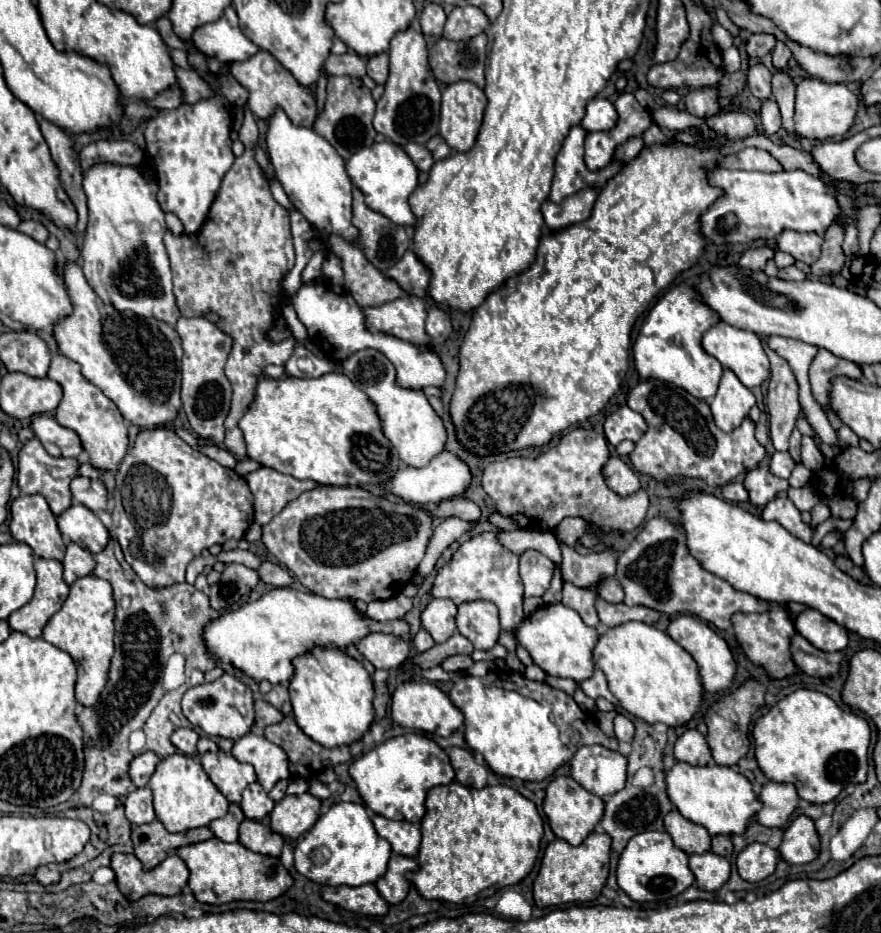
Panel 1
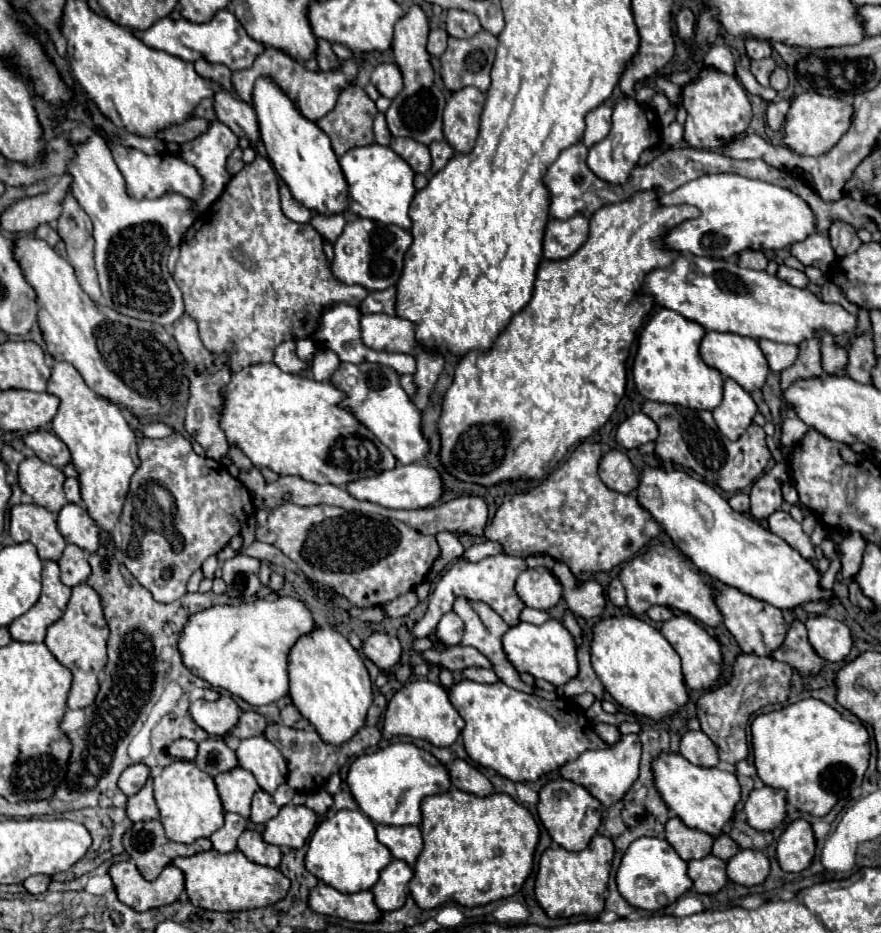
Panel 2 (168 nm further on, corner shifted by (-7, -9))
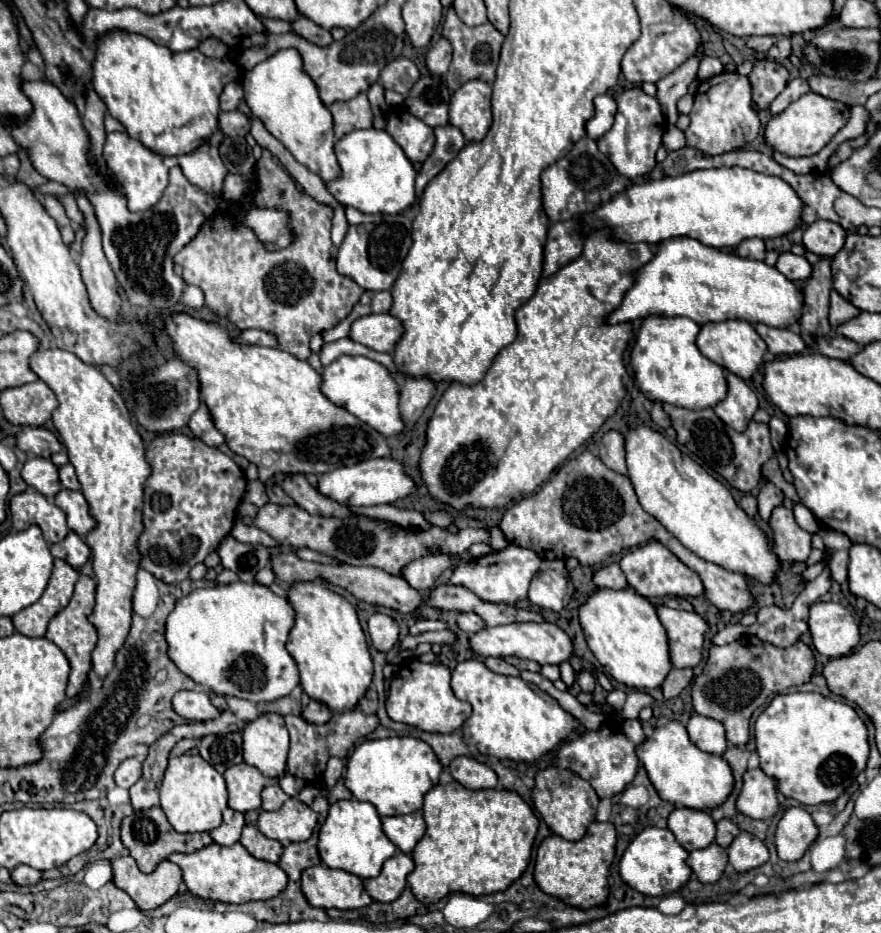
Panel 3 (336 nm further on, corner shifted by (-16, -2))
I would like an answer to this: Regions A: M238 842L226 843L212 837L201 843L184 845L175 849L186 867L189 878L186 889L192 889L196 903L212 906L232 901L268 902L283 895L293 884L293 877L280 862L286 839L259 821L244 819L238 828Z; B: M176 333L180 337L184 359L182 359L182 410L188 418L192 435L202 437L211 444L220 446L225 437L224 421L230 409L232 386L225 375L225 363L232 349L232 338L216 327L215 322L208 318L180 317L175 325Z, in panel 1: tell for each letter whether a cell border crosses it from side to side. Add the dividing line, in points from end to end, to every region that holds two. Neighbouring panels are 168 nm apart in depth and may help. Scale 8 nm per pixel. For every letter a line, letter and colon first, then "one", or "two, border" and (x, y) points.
A: two, border (238, 842), (250, 850), (277, 858)
B: one

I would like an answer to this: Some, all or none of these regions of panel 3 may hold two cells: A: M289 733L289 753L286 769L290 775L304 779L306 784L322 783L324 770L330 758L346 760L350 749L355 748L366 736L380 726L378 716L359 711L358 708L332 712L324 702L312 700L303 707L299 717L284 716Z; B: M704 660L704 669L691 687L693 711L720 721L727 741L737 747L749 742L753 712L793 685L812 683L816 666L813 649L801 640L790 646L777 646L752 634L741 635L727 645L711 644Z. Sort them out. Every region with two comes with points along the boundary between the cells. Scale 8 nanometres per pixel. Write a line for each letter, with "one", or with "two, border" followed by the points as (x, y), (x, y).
A: two, border (334, 713), (323, 723), (309, 722), (300, 716)
B: one

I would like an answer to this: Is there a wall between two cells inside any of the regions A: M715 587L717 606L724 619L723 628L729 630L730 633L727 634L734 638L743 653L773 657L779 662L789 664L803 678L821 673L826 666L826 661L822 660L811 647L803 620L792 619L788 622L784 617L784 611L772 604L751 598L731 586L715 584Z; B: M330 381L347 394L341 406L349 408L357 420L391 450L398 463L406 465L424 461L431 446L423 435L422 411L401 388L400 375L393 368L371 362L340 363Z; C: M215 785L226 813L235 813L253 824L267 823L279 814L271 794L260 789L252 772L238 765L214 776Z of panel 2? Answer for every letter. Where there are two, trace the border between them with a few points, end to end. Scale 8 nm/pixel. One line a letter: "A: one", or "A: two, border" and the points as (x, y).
A: two, border (789, 622), (782, 644), (772, 656)
B: one
C: two, border (260, 789), (251, 798), (248, 818)

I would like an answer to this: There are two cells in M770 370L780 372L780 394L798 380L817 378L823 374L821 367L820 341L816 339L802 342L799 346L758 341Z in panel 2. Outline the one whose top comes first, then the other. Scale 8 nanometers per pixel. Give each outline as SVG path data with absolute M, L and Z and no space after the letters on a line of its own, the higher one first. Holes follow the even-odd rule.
M813 339L802 342L799 345L799 349L801 349L799 359L789 368L782 370L780 374L779 392L781 395L798 380L817 378L823 374L821 367L820 341Z
M759 340L758 343L769 364L770 370L774 372L781 373L785 368L795 364L801 353L801 349L797 345L771 342L769 340Z

